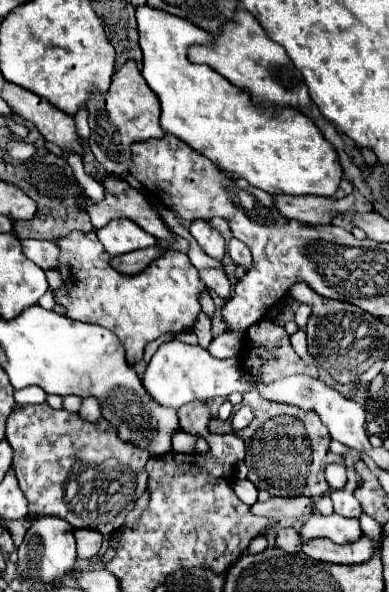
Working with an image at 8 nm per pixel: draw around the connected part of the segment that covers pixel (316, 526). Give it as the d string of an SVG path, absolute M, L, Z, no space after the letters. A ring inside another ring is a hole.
M312 512L308 516L308 522L300 528L300 542L304 540L316 540L316 538L328 538L336 544L348 544L362 536L360 522L342 518L338 514L316 514Z

